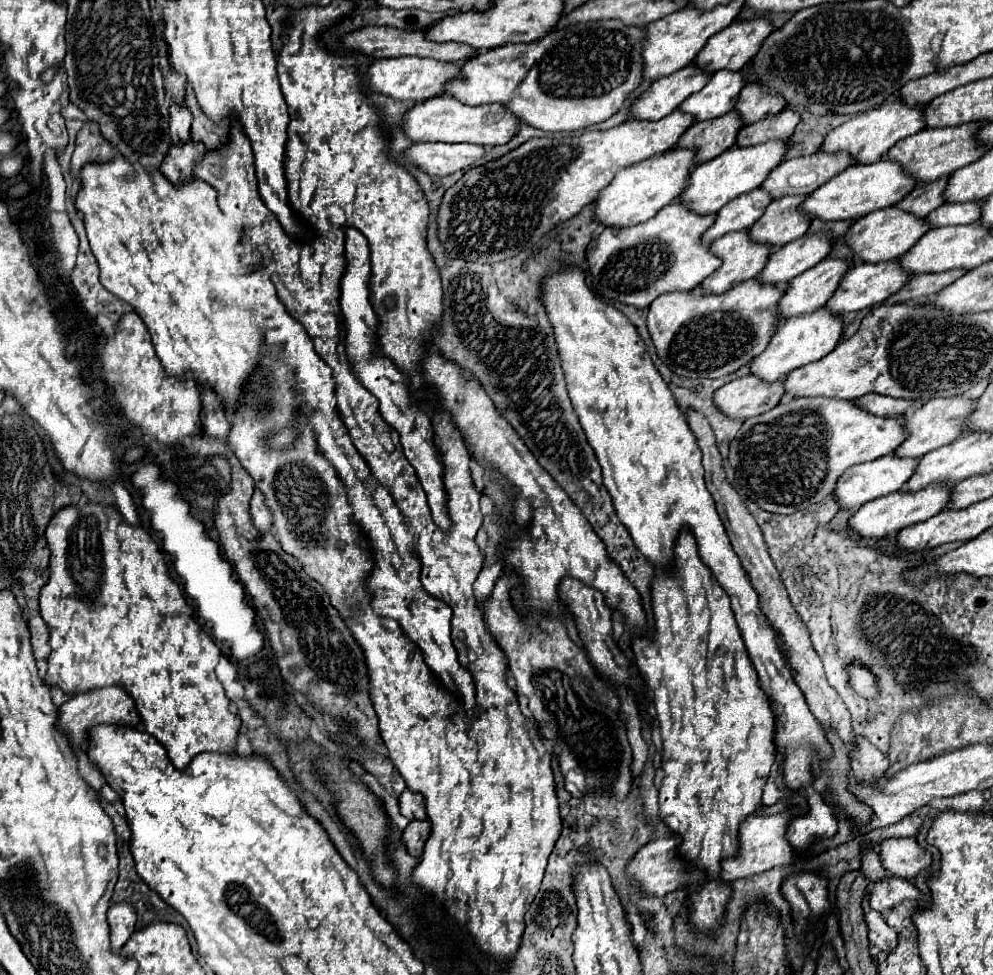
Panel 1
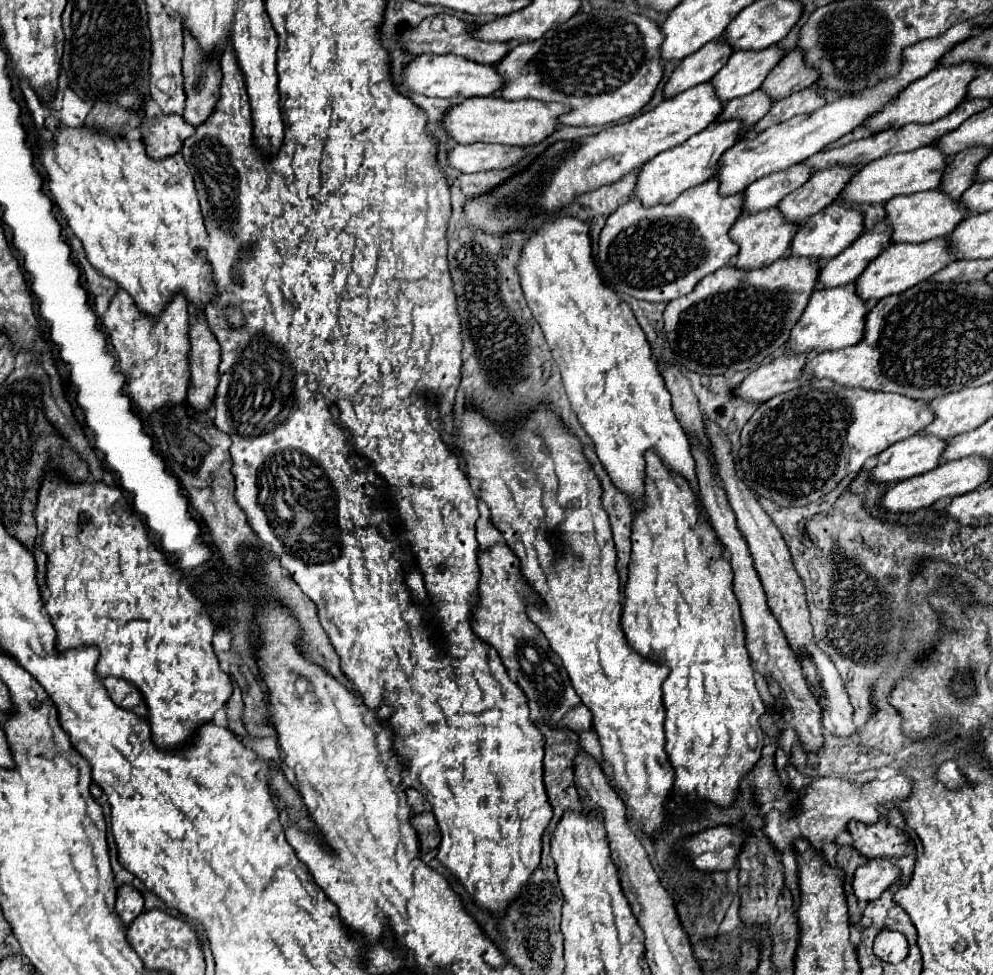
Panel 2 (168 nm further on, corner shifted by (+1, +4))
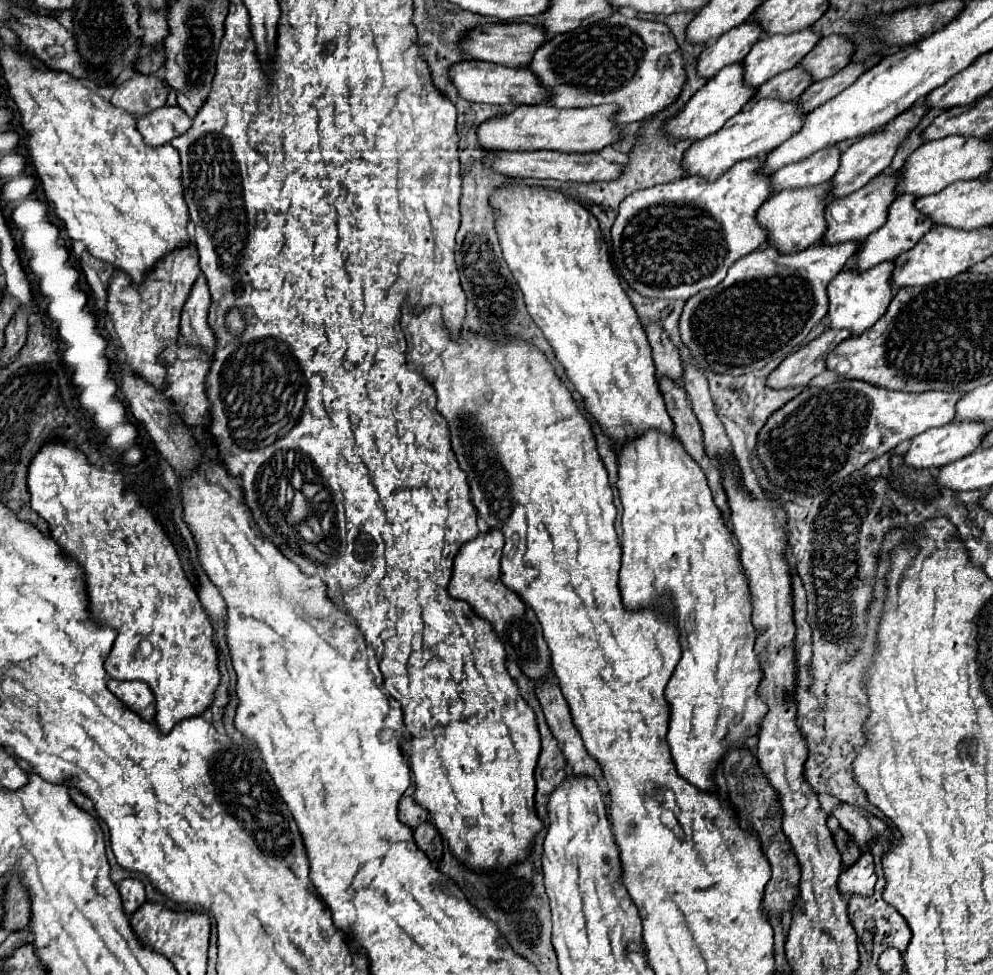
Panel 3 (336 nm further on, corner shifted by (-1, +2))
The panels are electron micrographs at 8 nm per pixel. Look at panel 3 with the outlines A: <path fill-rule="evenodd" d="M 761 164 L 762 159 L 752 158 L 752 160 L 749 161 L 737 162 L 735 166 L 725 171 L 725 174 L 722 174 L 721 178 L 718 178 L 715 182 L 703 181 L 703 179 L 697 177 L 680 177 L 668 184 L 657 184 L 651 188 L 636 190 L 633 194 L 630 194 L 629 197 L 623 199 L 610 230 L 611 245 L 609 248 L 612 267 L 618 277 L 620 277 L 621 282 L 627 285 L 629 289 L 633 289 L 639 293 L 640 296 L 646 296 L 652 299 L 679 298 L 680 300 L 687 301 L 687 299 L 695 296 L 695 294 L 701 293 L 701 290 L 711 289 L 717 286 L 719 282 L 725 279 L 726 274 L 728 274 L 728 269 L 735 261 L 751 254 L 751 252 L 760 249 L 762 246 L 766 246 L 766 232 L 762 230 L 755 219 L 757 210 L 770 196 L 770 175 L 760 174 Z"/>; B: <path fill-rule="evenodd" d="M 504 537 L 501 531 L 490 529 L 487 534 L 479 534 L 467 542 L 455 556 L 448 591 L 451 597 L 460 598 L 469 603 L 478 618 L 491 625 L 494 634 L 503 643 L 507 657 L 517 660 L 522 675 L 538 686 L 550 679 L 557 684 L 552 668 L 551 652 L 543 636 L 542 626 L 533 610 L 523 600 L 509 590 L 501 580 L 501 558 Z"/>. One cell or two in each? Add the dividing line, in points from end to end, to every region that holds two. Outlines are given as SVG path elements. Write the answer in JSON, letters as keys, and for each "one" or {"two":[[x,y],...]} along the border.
{"A":"one","B":"one"}

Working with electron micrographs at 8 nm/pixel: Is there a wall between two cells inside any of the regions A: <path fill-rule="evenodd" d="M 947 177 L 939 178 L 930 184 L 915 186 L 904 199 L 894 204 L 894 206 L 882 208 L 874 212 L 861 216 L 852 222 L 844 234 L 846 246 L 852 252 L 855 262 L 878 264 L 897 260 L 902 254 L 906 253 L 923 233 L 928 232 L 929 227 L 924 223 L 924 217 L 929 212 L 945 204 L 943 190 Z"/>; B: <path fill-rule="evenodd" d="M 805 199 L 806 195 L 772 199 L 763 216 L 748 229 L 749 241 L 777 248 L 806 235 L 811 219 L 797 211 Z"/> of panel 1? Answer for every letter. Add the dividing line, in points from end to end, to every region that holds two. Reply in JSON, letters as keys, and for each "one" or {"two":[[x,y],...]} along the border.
{"A":{"two":[[894,207],[899,207],[904,211],[923,218]]},"B":"one"}

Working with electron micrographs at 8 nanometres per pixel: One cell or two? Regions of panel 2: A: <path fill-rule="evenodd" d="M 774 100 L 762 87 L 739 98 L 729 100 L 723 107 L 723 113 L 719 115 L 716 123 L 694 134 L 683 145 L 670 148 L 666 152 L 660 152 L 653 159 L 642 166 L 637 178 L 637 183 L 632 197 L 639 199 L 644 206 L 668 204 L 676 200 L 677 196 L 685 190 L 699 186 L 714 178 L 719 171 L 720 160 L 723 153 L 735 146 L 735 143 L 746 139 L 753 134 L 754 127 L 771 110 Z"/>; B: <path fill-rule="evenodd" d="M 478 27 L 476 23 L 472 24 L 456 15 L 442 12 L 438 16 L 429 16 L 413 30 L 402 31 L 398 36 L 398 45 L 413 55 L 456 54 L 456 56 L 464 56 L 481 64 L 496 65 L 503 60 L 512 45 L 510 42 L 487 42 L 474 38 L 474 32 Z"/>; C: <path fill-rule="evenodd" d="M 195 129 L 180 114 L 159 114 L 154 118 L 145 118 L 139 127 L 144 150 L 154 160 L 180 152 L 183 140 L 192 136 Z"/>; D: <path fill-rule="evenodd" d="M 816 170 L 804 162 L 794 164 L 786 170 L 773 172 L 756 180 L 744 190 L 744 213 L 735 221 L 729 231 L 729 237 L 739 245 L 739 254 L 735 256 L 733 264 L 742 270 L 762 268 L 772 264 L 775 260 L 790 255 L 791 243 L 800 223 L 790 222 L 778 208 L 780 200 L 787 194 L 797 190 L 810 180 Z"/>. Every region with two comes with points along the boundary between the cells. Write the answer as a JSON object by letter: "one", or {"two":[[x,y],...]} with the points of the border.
{"A":{"two":[[716,123],[724,119],[738,118],[745,125],[751,127]]},"B":"one","C":"one","D":{"two":[[777,207],[772,206],[753,213],[743,213]]}}

